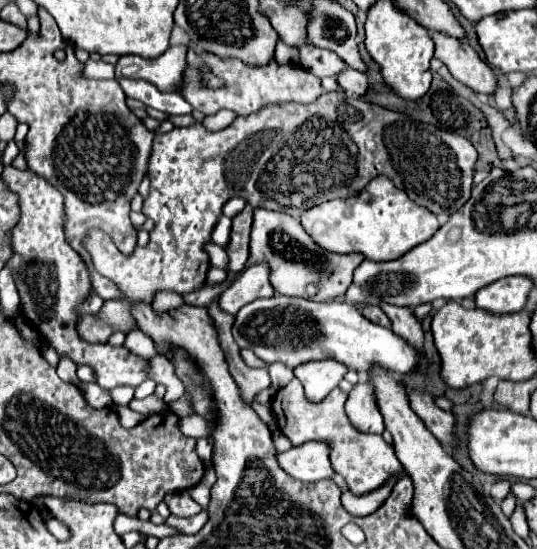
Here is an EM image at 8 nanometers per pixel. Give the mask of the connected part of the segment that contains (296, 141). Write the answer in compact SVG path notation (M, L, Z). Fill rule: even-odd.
M344 68L340 74L336 74L336 82L344 92L324 92L312 104L268 104L256 114L250 114L248 118L236 118L228 128L220 132L208 132L200 122L194 122L186 128L172 128L166 134L154 136L154 146L148 160L150 192L142 204L142 214L154 220L148 246L136 246L132 256L124 256L117 250L112 238L102 230L88 230L82 238L82 246L90 252L94 268L102 276L114 280L124 294L124 300L106 300L104 314L100 314L100 318L80 318L76 322L76 332L82 340L106 342L112 332L136 328L136 320L130 314L130 304L152 302L152 294L156 290L174 290L178 294L186 294L200 288L210 268L210 256L204 250L204 244L210 242L214 224L218 224L222 216L222 206L232 196L242 196L254 208L258 206L278 210L300 218L302 212L320 202L358 194L372 178L384 174L400 190L408 190L408 196L412 200L416 200L420 206L428 208L434 214L452 214L460 210L460 206L464 206L464 202L470 198L472 172L476 164L476 148L466 138L456 136L448 130L440 130L432 124L412 120L410 116L386 110L362 98L346 96L346 92L354 96L364 96L368 88L364 72Z

